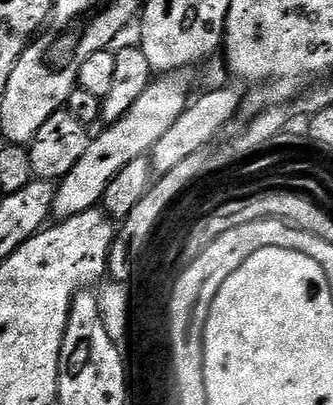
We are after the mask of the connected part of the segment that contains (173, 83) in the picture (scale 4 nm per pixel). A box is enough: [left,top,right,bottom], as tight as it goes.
[51,76,189,220]

